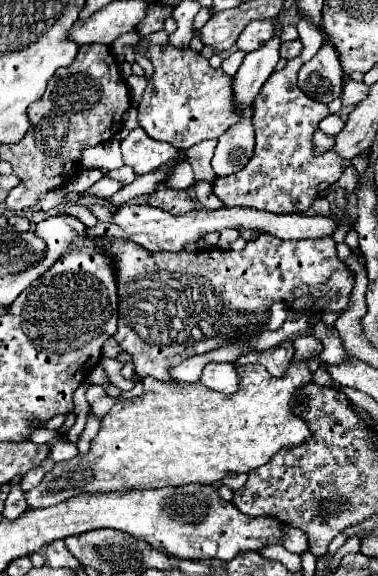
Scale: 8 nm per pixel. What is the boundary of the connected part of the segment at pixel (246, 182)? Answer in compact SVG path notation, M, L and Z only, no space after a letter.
M299 16L297 30L299 40L303 42L303 52L289 60L283 70L273 72L263 84L259 96L255 98L255 150L249 164L245 164L241 172L225 178L215 178L213 182L213 192L223 202L223 206L243 206L275 214L305 212L319 196L319 184L325 182L331 186L339 180L343 172L343 158L337 156L335 150L315 154L313 146L313 134L317 132L317 124L329 114L327 106L307 98L297 88L299 68L317 54L323 44L323 36L319 28L313 28L313 24L305 20L305 16Z

